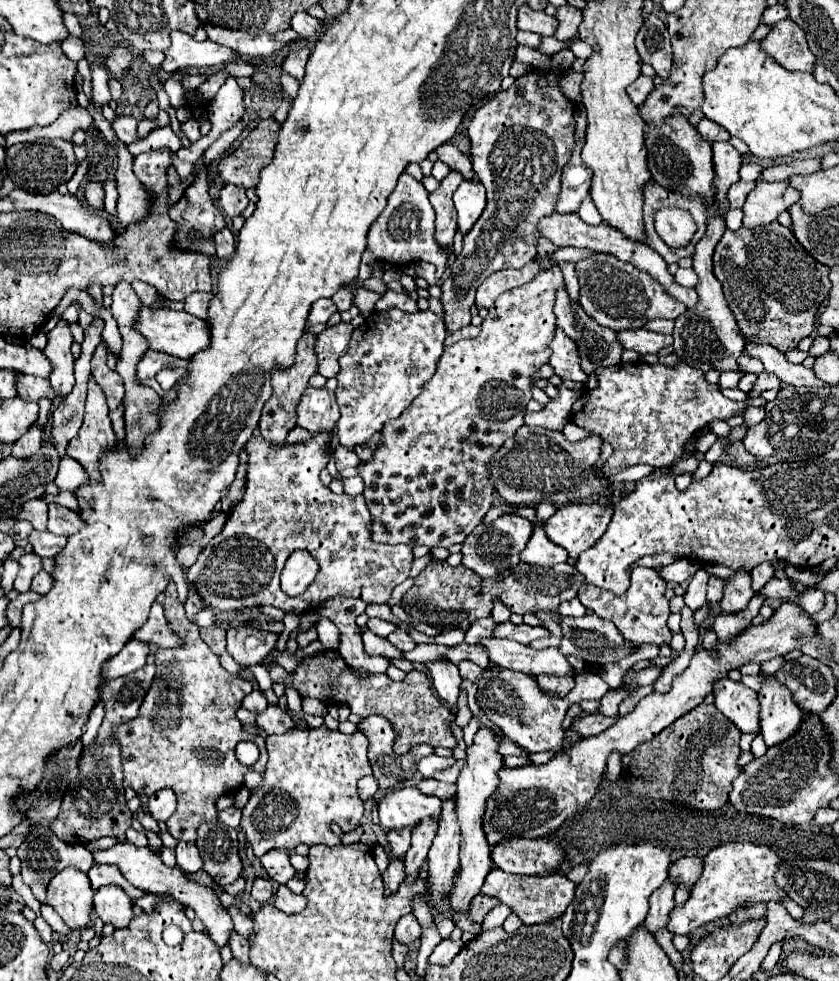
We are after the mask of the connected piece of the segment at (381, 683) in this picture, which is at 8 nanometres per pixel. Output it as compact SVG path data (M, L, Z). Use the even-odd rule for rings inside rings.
M319 652L311 658L305 658L295 674L287 674L281 666L271 666L269 670L273 682L281 682L285 686L293 686L301 696L317 698L323 702L347 702L351 706L351 713L366 718L376 714L385 716L395 732L397 738L393 742L393 750L397 754L405 754L411 746L415 744L431 744L443 746L443 748L455 748L457 740L447 732L447 724L451 724L451 710L433 694L431 690L431 680L427 678L425 672L411 670L407 672L405 680L393 682L387 674L371 674L369 678L361 680L355 670L351 670L345 660L339 656L339 652Z

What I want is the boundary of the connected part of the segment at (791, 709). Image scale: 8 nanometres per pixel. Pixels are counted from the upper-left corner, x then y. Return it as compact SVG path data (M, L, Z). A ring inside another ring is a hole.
M767 674L761 676L765 678L765 682L757 692L757 700L761 706L759 724L765 744L773 746L799 730L799 724L803 722L803 714L799 706L795 706L789 688L783 688L783 684L775 680L775 676L767 676Z

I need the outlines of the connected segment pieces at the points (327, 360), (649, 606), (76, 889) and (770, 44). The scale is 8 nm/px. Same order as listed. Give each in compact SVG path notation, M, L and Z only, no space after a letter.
M337 324L333 328L325 328L319 336L317 336L317 344L315 344L315 352L317 352L317 362L319 362L319 374L325 378L335 378L339 372L339 356L343 352L347 352L349 340L353 334L353 326L351 324Z
M637 566L631 574L631 586L621 596L615 596L613 592L595 588L591 584L583 584L583 588L579 588L577 598L583 602L585 608L593 608L597 616L613 622L617 630L623 634L623 638L631 642L633 646L641 646L641 644L661 644L663 646L671 642L671 630L667 626L667 618L671 610L665 598L665 580L651 568Z
M65 868L47 886L47 904L65 920L73 930L89 926L93 914L93 888L85 872Z
M791 18L773 26L769 36L763 40L763 50L769 56L775 56L775 60L789 70L813 72L815 56L807 46L805 32Z

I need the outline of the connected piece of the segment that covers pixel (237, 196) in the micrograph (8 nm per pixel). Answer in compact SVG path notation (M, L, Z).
M227 184L227 186L223 186L223 190L221 190L219 204L221 204L223 212L225 212L227 216L233 218L233 216L239 216L239 214L247 208L249 198L245 196L245 188L239 188L239 186L231 186L231 184Z

